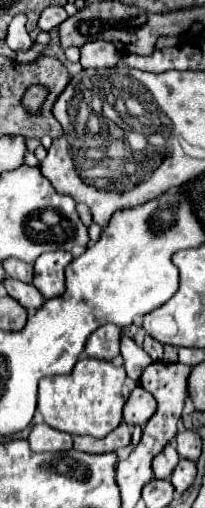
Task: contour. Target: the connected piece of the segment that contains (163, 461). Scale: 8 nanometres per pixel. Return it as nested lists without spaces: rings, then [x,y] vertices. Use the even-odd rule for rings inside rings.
[[[167,445],[167,447],[153,459],[153,473],[155,473],[155,477],[157,477],[157,479],[167,479],[167,477],[173,473],[177,461],[179,461],[179,455],[177,455],[175,447]]]

